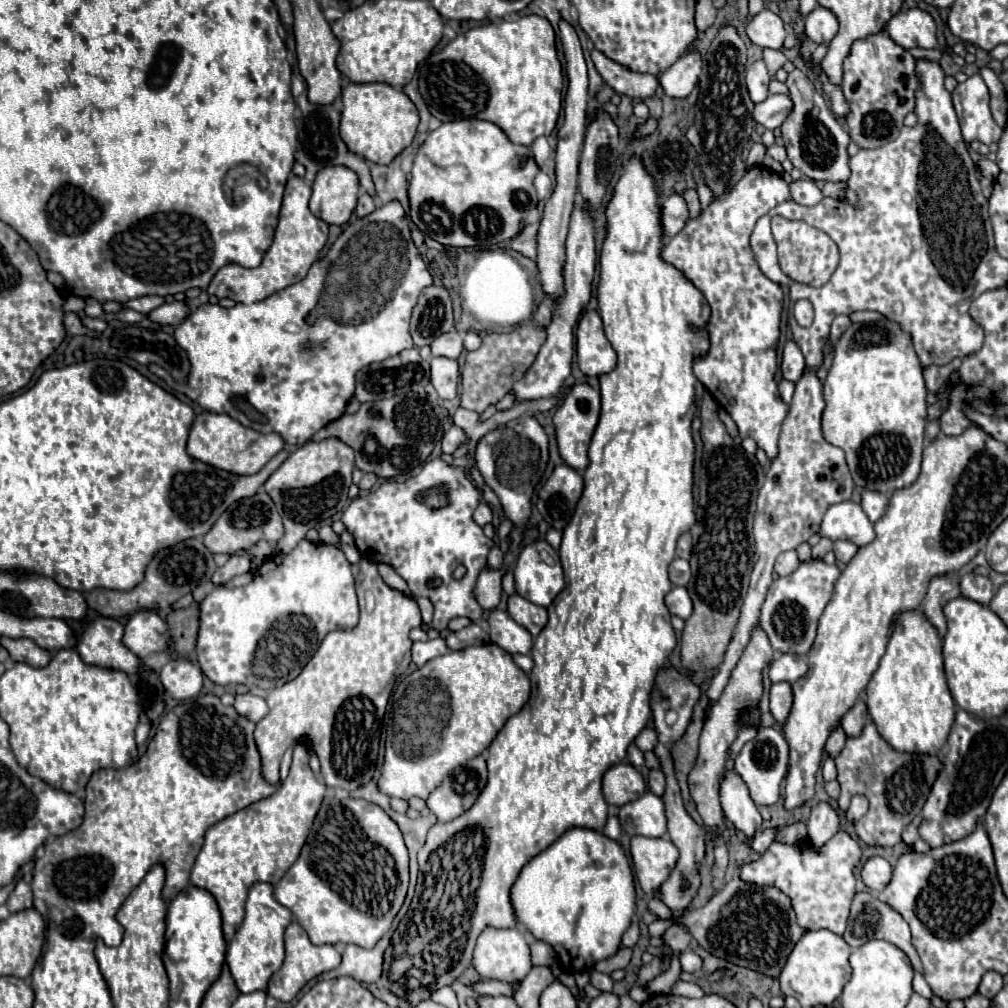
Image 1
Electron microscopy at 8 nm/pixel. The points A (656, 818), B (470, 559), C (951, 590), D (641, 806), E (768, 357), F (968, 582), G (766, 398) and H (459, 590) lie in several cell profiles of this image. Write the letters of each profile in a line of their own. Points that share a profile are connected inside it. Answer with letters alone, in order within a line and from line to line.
A D
B H
C
E G
F

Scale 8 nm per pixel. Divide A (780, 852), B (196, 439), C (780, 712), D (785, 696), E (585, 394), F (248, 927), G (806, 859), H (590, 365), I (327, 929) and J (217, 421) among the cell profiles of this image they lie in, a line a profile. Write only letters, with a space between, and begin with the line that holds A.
A G
B J
C D
E
F
H
I

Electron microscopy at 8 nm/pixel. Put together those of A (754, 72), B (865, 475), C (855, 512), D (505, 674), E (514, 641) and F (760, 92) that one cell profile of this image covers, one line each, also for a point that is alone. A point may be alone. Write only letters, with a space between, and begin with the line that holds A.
A F
B
C
D
E

